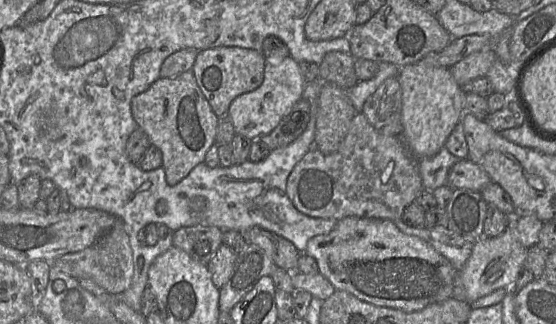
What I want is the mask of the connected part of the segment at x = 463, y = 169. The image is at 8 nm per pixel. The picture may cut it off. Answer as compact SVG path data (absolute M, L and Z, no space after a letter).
M468 158L461 159L460 161L455 163L451 167L447 179L447 185L452 187L453 189L468 189L477 192L480 192L482 188L490 182L493 181L491 180L488 173Z

